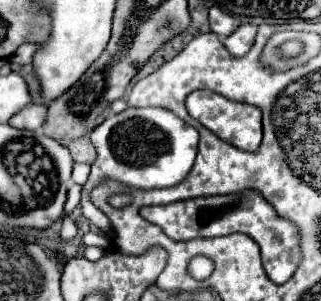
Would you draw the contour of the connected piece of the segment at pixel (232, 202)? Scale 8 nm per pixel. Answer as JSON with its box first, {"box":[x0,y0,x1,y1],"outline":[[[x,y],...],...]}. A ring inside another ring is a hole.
{"box":[140,190,302,284],"outline":[[[244,190],[228,196],[210,196],[210,198],[192,198],[182,202],[172,202],[166,206],[144,206],[140,214],[160,226],[174,240],[192,240],[192,238],[214,238],[234,232],[248,234],[260,244],[262,264],[268,278],[276,284],[286,282],[302,262],[300,250],[300,230],[290,220],[284,220],[276,210],[262,198],[258,192]]]}

